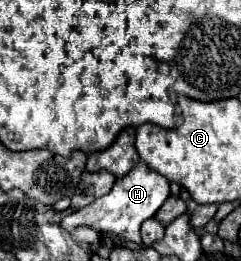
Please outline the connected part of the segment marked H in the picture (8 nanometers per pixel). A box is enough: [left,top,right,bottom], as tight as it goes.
[60,160,170,244]

